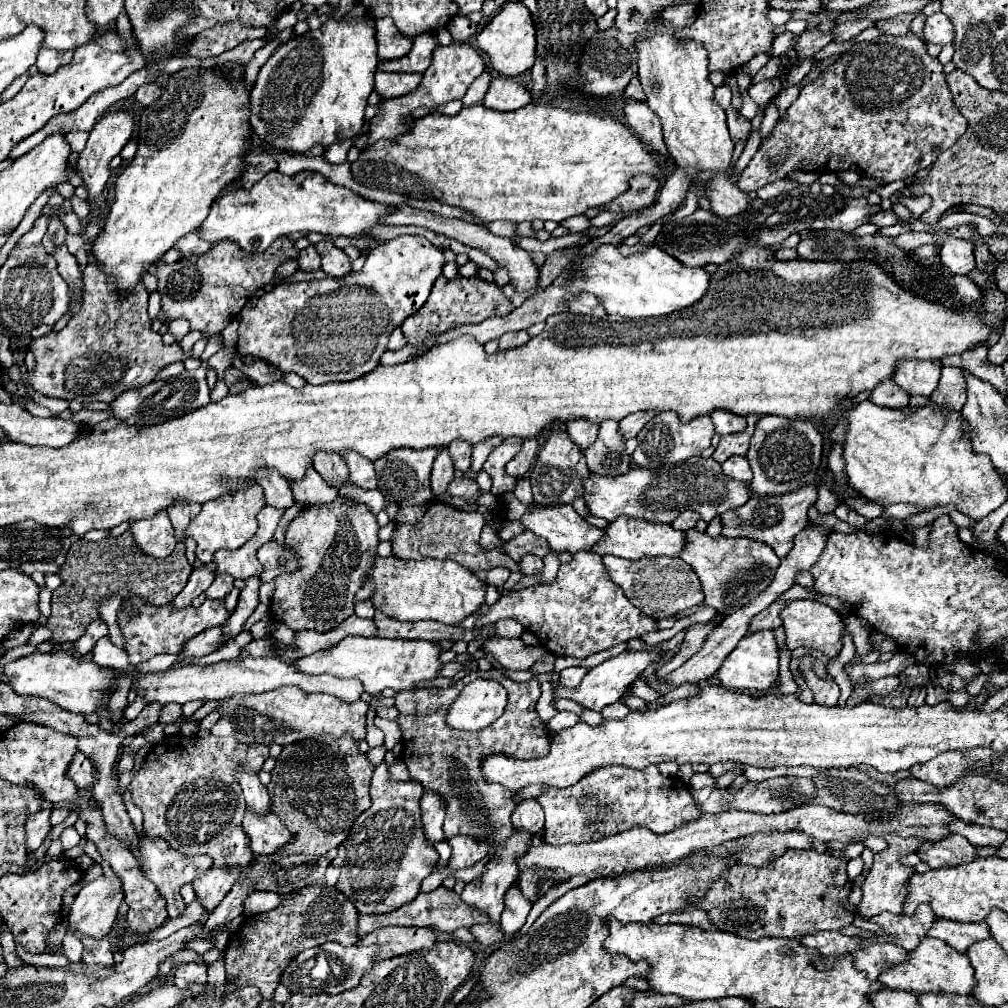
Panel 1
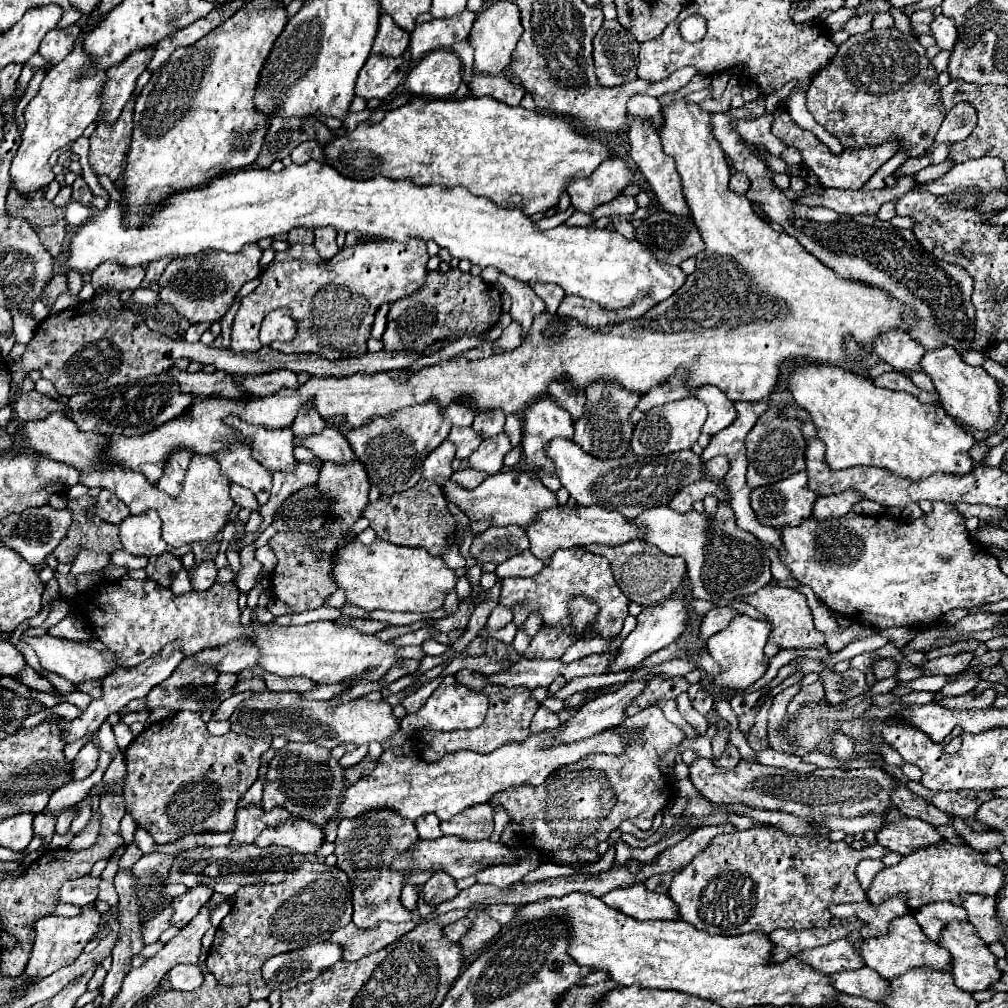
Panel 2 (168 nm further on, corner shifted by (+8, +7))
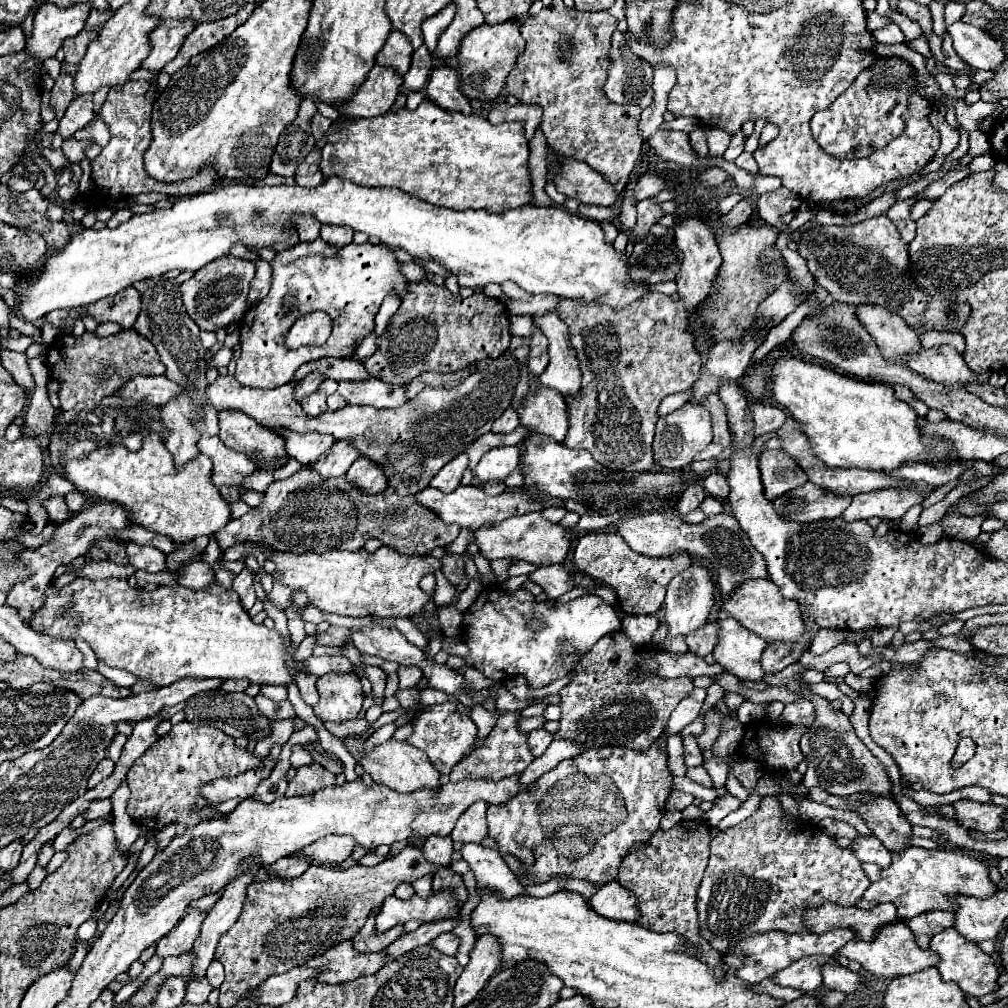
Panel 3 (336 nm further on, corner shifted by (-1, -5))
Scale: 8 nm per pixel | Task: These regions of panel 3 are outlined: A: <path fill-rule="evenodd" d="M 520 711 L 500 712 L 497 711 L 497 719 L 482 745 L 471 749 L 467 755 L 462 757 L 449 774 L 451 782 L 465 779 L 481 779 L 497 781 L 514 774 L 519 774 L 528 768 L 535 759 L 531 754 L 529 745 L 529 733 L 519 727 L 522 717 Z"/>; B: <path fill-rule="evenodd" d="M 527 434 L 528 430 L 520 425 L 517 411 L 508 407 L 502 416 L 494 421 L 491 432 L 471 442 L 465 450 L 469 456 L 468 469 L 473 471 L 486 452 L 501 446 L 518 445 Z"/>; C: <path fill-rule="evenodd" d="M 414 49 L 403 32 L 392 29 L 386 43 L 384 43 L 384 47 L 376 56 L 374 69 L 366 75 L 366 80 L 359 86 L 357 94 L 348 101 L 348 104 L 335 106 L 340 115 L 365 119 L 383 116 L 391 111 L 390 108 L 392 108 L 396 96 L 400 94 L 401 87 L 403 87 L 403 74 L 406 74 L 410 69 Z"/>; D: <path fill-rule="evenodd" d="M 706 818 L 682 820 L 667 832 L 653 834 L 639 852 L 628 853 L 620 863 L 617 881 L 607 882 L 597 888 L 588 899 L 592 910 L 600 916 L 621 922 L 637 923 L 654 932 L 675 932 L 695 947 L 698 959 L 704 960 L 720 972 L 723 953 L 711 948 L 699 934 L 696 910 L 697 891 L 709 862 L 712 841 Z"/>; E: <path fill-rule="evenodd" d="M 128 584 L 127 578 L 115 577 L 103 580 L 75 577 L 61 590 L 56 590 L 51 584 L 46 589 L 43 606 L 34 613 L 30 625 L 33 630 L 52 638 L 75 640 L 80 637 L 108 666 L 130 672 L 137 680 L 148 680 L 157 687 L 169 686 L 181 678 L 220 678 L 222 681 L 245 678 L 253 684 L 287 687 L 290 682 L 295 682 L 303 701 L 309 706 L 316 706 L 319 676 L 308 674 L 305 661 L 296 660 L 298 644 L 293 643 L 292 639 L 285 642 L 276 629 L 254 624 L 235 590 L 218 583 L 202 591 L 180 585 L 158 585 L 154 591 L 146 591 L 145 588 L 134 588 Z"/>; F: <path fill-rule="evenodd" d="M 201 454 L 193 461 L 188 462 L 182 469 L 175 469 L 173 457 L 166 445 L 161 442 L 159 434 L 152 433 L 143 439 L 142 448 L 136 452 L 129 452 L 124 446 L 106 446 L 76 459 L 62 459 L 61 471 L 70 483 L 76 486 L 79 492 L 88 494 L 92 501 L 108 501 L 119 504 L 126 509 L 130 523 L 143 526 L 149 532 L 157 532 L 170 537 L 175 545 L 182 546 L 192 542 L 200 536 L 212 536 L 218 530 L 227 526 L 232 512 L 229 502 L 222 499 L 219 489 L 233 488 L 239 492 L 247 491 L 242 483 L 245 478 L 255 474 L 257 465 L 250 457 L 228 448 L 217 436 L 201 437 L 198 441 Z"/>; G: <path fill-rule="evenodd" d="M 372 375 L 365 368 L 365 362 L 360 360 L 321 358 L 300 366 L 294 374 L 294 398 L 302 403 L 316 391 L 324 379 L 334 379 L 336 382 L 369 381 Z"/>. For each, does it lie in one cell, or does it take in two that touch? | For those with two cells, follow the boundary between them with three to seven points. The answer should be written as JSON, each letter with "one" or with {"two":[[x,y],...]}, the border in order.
{"A":"one","B":{"two":[[519,425],[507,433],[491,431]]},"C":{"two":[[376,65],[393,67],[402,75]]},"D":{"two":[[617,881],[635,896],[636,905],[641,913],[637,923]]},"E":"one","F":{"two":[[201,453],[204,453],[210,459],[212,481],[219,488]]},"G":{"two":[[325,378],[317,372],[312,372],[295,385]]}}

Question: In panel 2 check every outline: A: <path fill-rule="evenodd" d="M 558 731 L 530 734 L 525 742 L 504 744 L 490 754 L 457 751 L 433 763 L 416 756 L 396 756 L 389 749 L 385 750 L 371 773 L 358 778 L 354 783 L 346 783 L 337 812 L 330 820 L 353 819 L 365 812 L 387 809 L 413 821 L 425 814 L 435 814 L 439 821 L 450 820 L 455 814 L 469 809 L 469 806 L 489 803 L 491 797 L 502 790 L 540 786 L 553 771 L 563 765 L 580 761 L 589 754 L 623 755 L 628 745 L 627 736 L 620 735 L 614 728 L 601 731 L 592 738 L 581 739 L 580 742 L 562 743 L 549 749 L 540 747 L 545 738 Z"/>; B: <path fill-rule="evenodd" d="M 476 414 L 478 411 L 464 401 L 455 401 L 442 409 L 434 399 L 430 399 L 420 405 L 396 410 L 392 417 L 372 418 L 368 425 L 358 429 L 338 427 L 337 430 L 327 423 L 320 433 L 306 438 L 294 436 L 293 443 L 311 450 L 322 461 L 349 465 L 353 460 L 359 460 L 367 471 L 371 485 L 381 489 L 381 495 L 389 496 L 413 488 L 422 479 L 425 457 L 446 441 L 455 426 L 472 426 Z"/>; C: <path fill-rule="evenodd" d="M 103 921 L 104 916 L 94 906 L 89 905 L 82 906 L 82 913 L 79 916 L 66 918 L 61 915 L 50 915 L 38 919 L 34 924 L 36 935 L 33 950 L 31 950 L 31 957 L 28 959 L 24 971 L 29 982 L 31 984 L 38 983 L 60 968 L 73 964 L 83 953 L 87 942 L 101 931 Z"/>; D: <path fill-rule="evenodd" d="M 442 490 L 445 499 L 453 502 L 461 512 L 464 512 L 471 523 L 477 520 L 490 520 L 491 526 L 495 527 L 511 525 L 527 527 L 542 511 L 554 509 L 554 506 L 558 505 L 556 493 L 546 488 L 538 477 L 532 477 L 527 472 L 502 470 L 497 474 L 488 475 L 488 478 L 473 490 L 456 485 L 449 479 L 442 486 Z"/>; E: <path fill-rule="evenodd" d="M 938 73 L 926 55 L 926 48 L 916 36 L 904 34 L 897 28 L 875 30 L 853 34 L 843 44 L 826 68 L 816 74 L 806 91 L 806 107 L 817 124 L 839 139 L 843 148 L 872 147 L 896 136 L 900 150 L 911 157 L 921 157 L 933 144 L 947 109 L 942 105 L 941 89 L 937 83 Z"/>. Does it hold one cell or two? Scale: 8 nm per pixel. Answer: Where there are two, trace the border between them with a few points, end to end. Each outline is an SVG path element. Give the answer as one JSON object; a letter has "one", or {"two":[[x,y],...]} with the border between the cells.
{"A":"one","B":{"two":[[341,428],[341,433],[348,442],[356,459]]},"C":"one","D":"one","E":"one"}

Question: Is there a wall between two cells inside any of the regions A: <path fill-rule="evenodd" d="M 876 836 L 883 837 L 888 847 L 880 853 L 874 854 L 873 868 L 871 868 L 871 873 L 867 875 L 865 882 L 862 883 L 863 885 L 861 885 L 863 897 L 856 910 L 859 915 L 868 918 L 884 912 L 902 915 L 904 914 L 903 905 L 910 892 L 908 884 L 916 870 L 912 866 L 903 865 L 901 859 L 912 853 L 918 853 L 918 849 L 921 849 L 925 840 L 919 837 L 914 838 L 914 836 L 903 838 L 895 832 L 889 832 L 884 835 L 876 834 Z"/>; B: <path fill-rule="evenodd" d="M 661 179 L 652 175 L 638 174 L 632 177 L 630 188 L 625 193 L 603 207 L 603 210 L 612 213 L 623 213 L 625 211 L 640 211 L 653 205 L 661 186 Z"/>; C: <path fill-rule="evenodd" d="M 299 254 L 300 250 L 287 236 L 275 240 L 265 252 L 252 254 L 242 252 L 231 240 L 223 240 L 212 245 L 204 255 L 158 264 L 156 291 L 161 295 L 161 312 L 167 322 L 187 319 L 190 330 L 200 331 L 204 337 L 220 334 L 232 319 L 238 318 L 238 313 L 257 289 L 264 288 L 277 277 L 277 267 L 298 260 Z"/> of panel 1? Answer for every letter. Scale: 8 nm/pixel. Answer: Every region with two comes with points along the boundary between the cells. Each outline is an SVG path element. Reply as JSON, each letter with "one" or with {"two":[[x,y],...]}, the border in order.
{"A":"one","B":"one","C":"one"}

